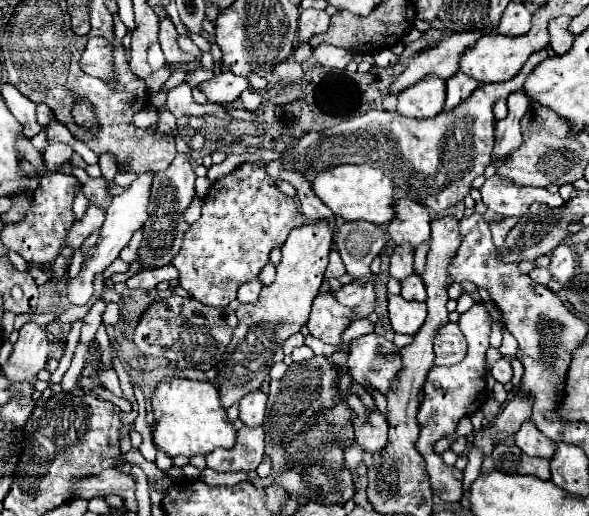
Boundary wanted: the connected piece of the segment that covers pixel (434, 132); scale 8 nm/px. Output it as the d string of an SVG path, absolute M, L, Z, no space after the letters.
M550 46L530 54L522 70L506 82L500 84L480 84L468 100L450 112L442 112L434 118L410 118L398 112L378 112L370 110L364 116L350 118L338 126L324 128L320 132L312 130L302 136L294 146L290 146L280 160L268 164L268 174L282 182L280 170L300 172L308 182L316 178L318 172L330 170L338 164L372 164L384 168L396 186L398 198L408 198L418 204L442 212L444 208L464 200L470 194L472 180L482 176L486 166L492 162L494 148L494 114L492 104L508 94L522 90L526 76L548 58Z

